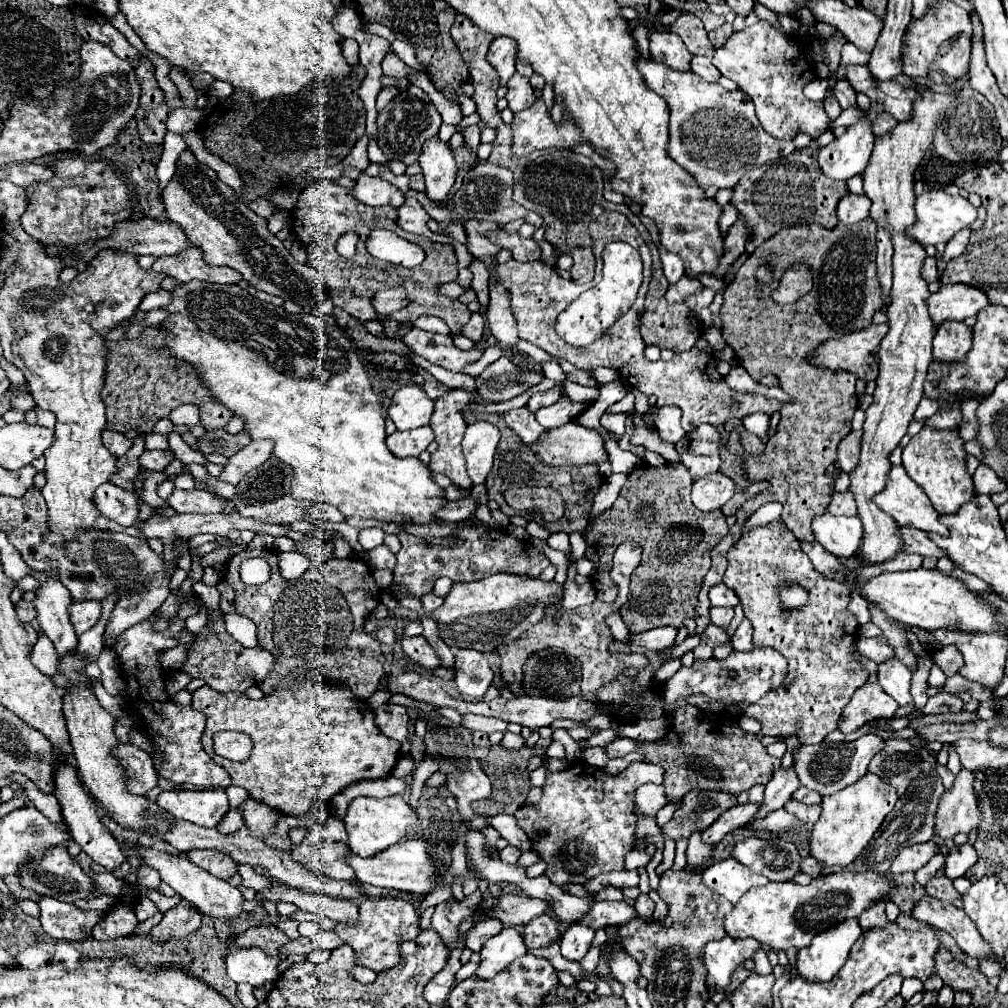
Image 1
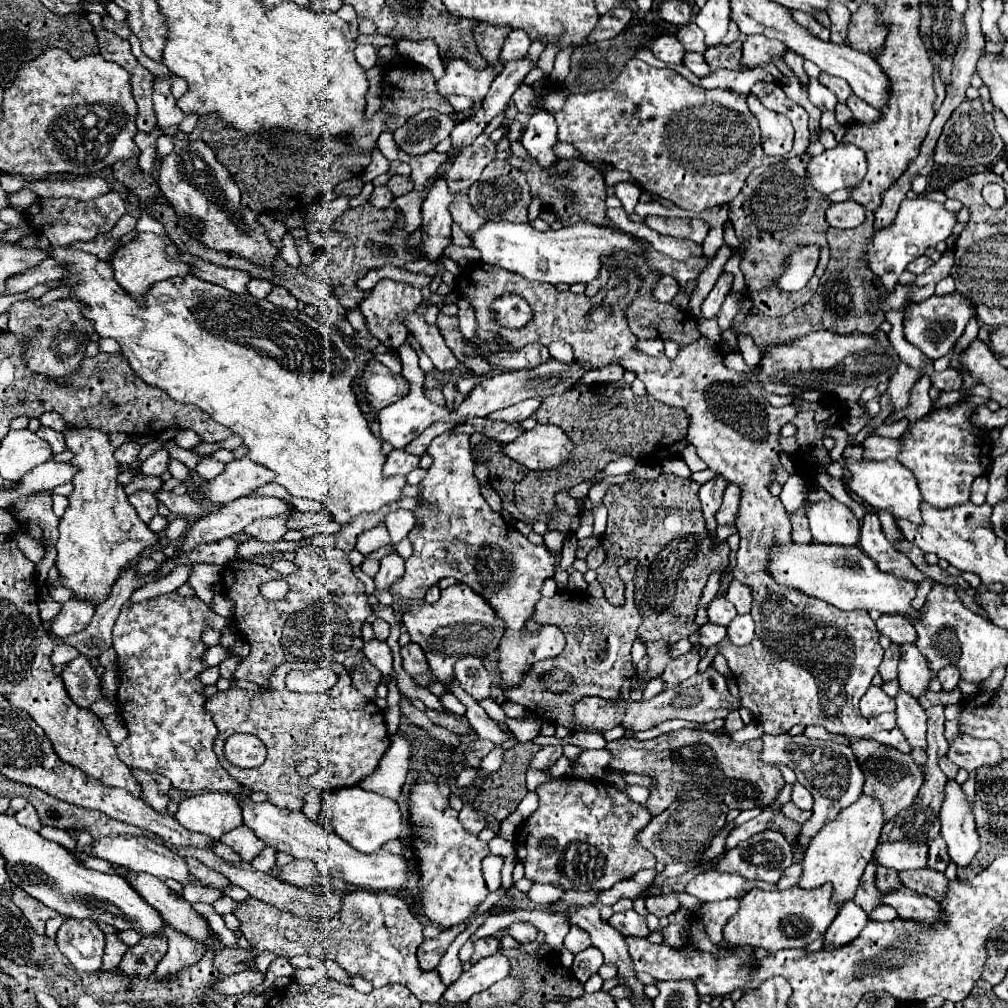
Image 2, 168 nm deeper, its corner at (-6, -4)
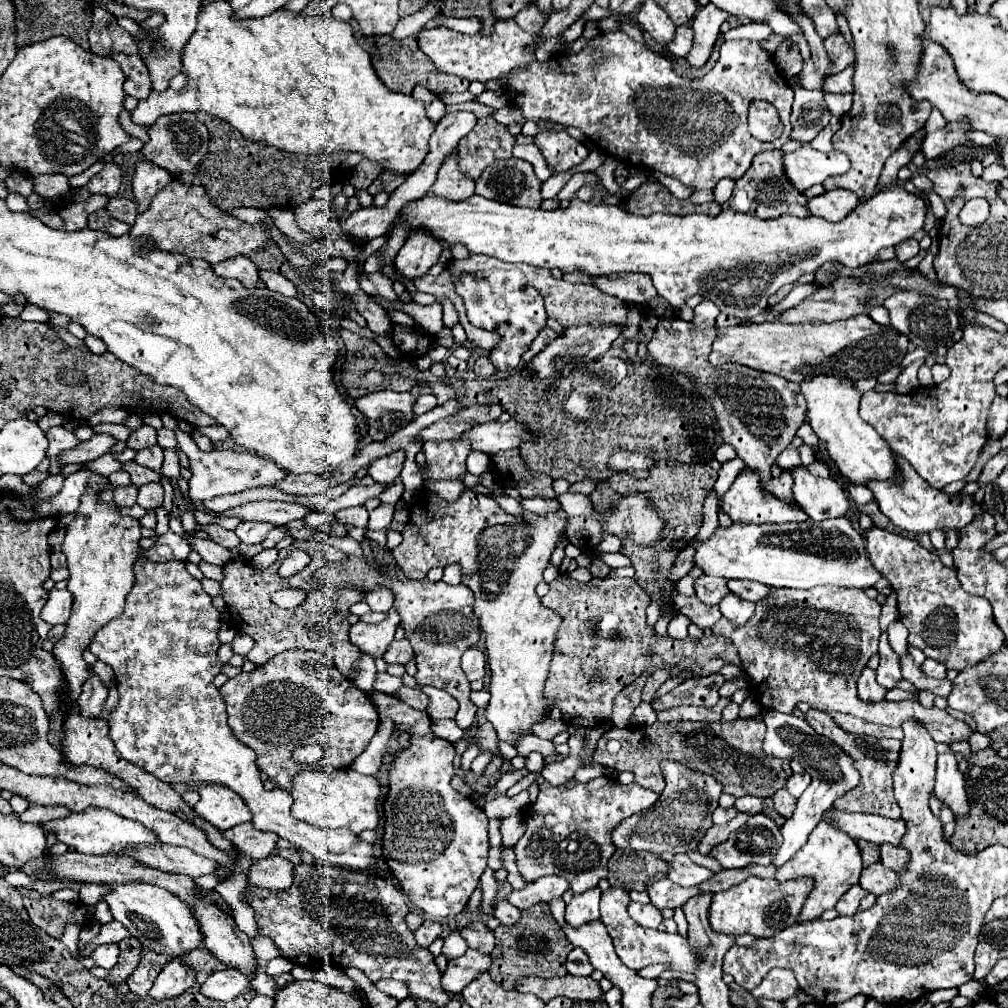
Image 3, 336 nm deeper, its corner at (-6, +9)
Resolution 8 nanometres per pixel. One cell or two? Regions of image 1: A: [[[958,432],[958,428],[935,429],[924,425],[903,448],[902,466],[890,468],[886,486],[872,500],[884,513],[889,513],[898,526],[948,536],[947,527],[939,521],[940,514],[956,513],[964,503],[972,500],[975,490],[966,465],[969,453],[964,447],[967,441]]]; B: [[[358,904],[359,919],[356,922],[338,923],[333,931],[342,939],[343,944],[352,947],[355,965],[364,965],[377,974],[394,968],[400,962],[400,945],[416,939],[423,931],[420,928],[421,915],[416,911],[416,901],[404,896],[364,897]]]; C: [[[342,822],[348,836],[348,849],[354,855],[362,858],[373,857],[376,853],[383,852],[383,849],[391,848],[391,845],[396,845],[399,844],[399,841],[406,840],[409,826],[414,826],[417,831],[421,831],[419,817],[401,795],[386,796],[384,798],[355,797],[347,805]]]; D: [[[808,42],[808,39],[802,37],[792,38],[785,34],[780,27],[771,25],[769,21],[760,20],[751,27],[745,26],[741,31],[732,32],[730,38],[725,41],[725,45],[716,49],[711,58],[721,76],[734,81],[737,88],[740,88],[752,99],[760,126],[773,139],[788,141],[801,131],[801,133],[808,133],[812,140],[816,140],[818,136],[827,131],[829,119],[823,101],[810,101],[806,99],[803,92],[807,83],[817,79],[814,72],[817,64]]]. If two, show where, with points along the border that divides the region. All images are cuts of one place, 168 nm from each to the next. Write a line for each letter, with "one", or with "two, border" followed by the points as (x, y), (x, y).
A: two, border (900, 466), (919, 486), (931, 506), (939, 514)
B: one
C: one
D: one

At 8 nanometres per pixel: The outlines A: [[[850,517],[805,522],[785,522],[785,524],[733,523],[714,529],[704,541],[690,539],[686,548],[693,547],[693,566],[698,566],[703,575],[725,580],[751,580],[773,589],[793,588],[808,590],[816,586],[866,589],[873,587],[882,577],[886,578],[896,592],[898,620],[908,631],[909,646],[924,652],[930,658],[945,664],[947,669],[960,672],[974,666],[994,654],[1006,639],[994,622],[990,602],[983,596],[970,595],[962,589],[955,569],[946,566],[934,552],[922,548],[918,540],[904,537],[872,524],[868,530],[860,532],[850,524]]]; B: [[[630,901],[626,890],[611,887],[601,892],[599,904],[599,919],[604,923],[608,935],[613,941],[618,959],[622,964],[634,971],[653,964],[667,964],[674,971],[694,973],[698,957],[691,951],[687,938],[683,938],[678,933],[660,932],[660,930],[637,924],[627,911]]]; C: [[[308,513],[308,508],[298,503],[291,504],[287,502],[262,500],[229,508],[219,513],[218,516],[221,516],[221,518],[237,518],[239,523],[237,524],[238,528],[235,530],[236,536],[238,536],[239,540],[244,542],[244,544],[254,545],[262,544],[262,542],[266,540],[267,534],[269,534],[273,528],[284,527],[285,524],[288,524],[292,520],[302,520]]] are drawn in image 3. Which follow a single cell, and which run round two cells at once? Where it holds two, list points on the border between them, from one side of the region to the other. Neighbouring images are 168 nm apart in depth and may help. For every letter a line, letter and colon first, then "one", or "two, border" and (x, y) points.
A: two, border (862, 532), (866, 555), (871, 565), (883, 576)
B: one
C: two, border (239, 521), (255, 520), (272, 523), (275, 526)

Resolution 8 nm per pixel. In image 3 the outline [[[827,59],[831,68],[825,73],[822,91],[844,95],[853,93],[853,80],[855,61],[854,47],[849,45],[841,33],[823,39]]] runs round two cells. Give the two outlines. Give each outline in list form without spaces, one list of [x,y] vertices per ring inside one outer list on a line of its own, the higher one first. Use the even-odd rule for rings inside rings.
[[[841,33],[832,35],[829,39],[823,39],[827,59],[830,60],[831,68],[827,69],[825,77],[842,72],[847,66],[855,61],[854,47],[849,45]]]
[[[850,65],[842,72],[825,77],[822,91],[839,95],[853,93],[853,83],[851,83],[851,80],[853,80],[854,71],[853,65]]]

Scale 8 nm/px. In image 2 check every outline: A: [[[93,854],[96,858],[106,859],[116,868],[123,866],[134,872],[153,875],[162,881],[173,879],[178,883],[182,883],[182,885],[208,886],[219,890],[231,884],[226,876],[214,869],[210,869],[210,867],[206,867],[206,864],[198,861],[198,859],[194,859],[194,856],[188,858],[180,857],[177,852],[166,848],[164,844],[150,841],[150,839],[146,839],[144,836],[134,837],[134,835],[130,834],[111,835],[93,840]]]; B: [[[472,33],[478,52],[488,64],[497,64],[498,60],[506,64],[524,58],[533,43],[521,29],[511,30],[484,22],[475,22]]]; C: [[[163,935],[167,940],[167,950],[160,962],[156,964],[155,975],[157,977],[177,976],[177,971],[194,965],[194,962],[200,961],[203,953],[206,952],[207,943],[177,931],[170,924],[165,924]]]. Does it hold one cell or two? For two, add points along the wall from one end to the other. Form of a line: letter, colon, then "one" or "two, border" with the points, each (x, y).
A: two, border (185, 858), (185, 863), (193, 876), (204, 885)
B: two, border (511, 30), (503, 40), (498, 56), (499, 59)
C: one

